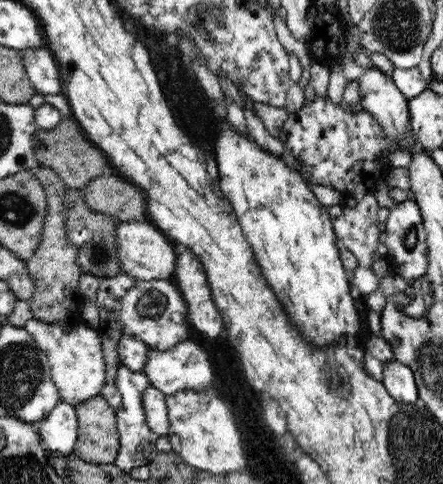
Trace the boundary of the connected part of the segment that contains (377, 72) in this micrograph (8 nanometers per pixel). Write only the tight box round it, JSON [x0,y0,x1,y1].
[358,50,409,146]

